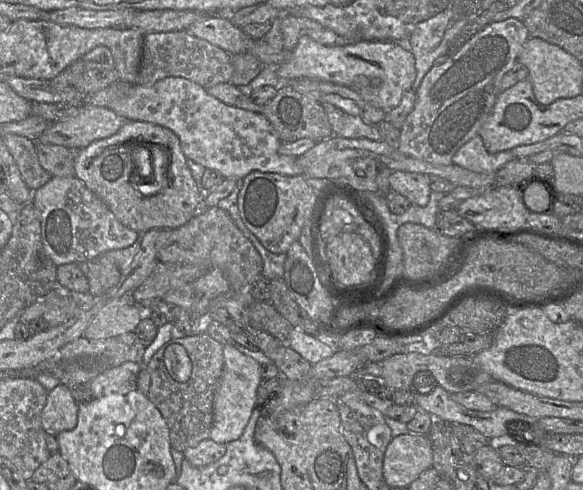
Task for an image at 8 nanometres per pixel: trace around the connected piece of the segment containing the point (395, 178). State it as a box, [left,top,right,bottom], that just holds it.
[389,170,431,206]

